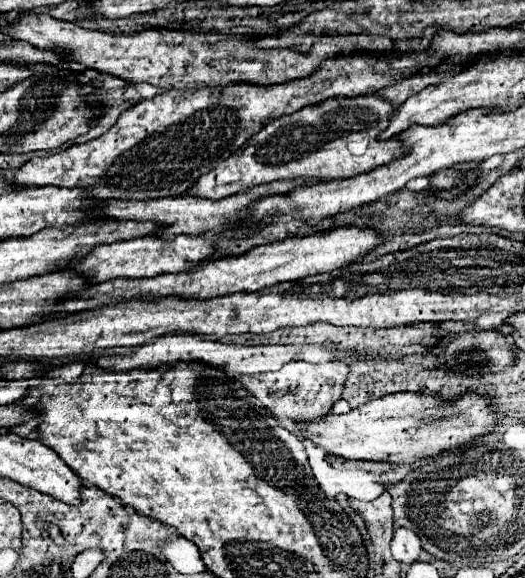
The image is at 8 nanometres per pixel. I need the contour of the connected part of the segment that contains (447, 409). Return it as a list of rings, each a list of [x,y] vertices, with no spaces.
[[[396,393],[360,405],[346,415],[326,415],[320,419],[298,421],[298,425],[306,439],[330,455],[362,461],[414,463],[486,435],[494,427],[492,417],[494,409],[490,397],[468,393],[456,403],[440,405],[432,395]]]

